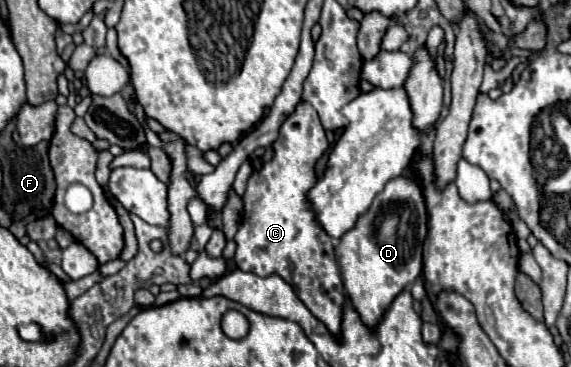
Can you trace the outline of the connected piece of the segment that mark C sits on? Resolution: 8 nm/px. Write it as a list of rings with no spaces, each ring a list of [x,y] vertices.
[[[299,101],[295,111],[283,121],[277,141],[273,141],[273,159],[253,171],[243,195],[243,223],[235,235],[235,263],[241,271],[251,271],[259,277],[271,273],[281,275],[307,305],[307,309],[327,325],[333,335],[339,335],[341,309],[345,289],[333,239],[315,223],[315,215],[307,201],[307,191],[315,185],[315,163],[327,151],[329,141],[317,117],[317,111]]]

